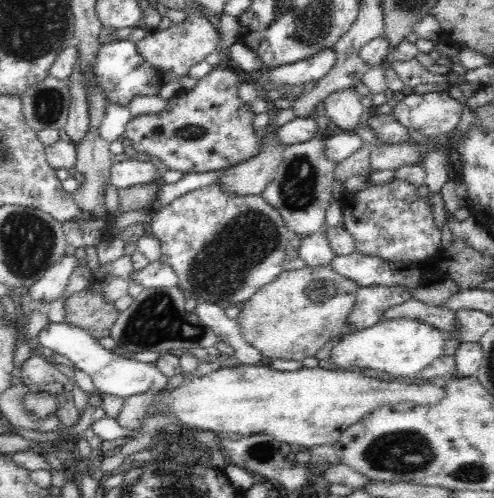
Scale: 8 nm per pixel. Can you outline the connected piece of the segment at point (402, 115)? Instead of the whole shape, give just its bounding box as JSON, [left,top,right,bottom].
[391,89,462,137]

